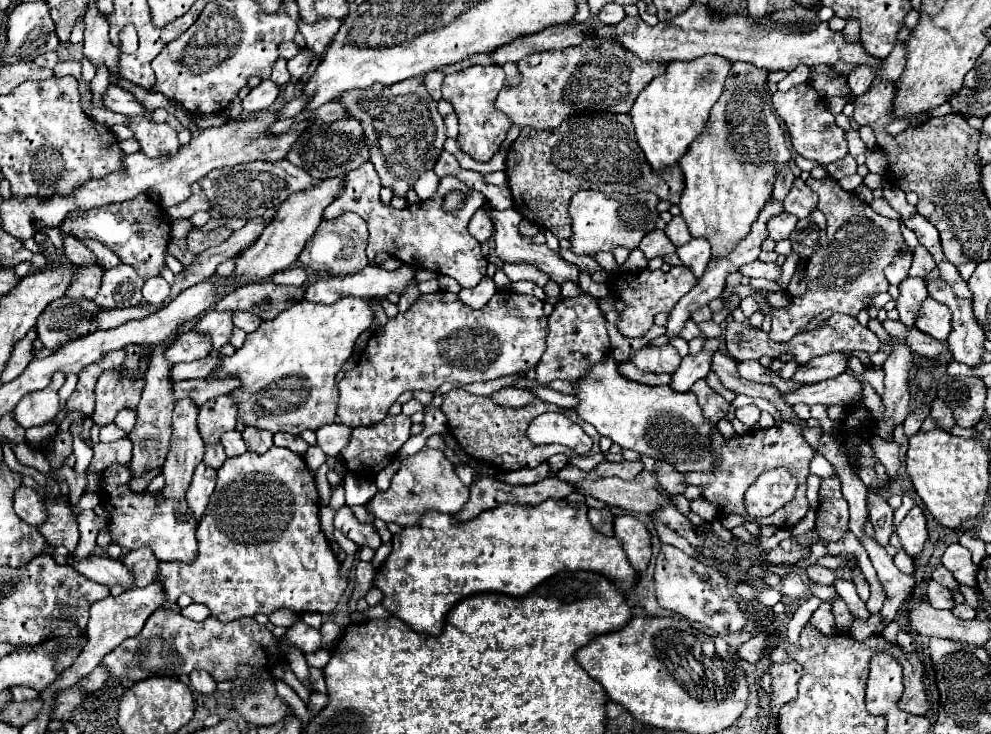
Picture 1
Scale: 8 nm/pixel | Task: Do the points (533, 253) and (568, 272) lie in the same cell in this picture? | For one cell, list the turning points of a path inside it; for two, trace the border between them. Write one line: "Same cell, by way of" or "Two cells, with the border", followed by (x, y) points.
Same cell, by way of (551, 263)

